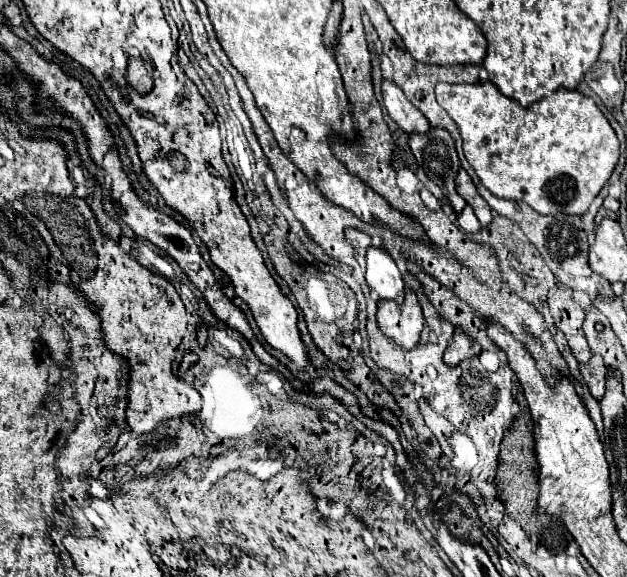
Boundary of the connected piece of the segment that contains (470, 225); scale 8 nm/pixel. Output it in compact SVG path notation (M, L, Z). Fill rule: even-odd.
M467 205L467 209L463 209L463 213L459 215L457 221L459 221L459 227L465 229L467 233L479 233L481 231L481 223L477 221L477 217L475 217L473 209L469 209L469 205Z

